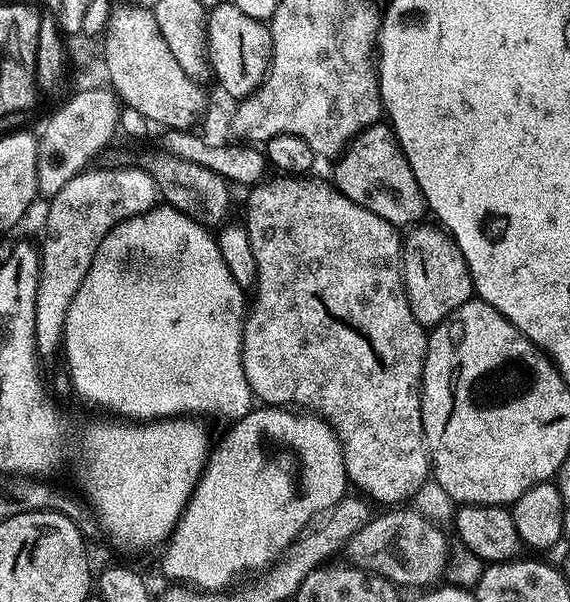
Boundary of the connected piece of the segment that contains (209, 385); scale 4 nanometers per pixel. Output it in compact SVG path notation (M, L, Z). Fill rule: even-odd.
M154 206L149 211L132 216L121 221L97 245L97 253L93 255L91 266L65 319L65 335L63 337L63 358L68 364L153 364L153 420L186 414L201 414L197 412L221 412L226 421L232 422L252 412L255 407L255 397L247 378L243 374L241 361L241 339L245 329L247 315L247 296L231 278L231 270L227 270L227 262L223 262L223 254L219 254L217 237L199 221L193 220L186 213L168 206Z

